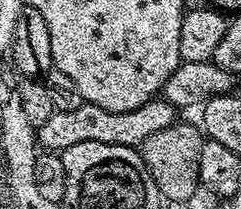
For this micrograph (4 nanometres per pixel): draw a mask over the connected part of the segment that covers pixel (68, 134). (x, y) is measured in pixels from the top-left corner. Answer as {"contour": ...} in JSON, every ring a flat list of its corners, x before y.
{"contour":[[154,99,135,107,135,111,103,111,103,107,91,104,75,107,75,111,54,111,47,123,36,126,37,144,45,151,60,151,75,147,75,143,111,143,112,145,132,145,139,147,155,131,171,127,178,120,178,110,170,101]]}

